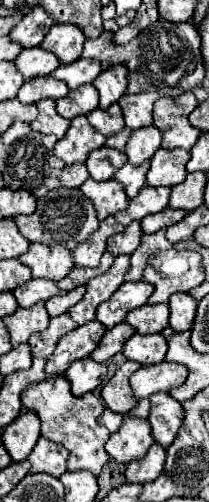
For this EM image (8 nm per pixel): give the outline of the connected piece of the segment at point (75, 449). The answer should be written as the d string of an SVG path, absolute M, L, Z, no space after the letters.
M64 376L56 378L46 378L22 392L22 404L24 410L34 412L40 422L42 422L42 436L62 444L70 450L70 460L68 460L68 470L90 470L94 476L98 476L108 462L108 454L104 450L106 440L110 438L108 428L100 422L100 414L104 412L102 402L94 394L84 394L84 396L74 396L70 390L70 384Z

